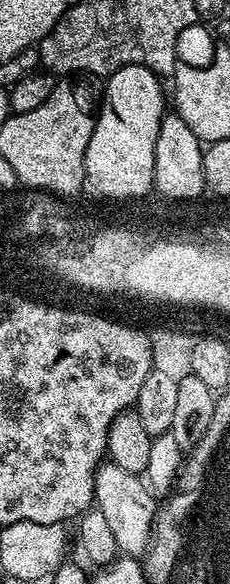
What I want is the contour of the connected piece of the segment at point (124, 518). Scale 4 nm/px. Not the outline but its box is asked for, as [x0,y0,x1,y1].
[94,463,157,554]

